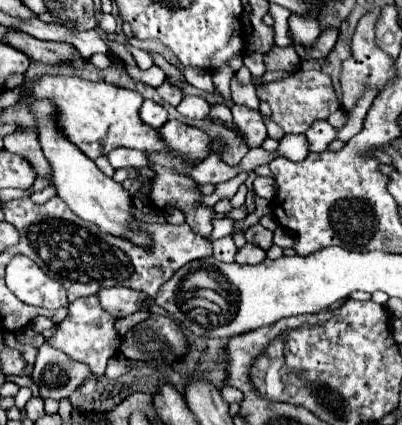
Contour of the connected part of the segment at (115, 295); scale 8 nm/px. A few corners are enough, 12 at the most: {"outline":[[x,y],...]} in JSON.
{"outline":[[123,288],[97,292],[101,308],[115,318],[147,310],[143,292]]}

